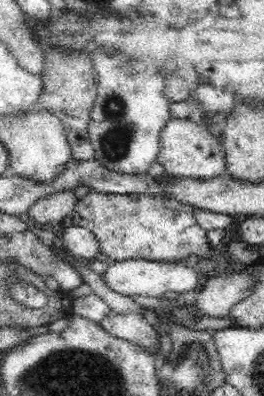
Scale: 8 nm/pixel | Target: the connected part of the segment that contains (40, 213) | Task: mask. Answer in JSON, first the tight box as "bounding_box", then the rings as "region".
{"bounding_box":[25,191,78,227],"region":[[[75,191],[54,192],[31,204],[25,218],[34,221],[38,227],[57,226],[75,212],[78,200]]]}

